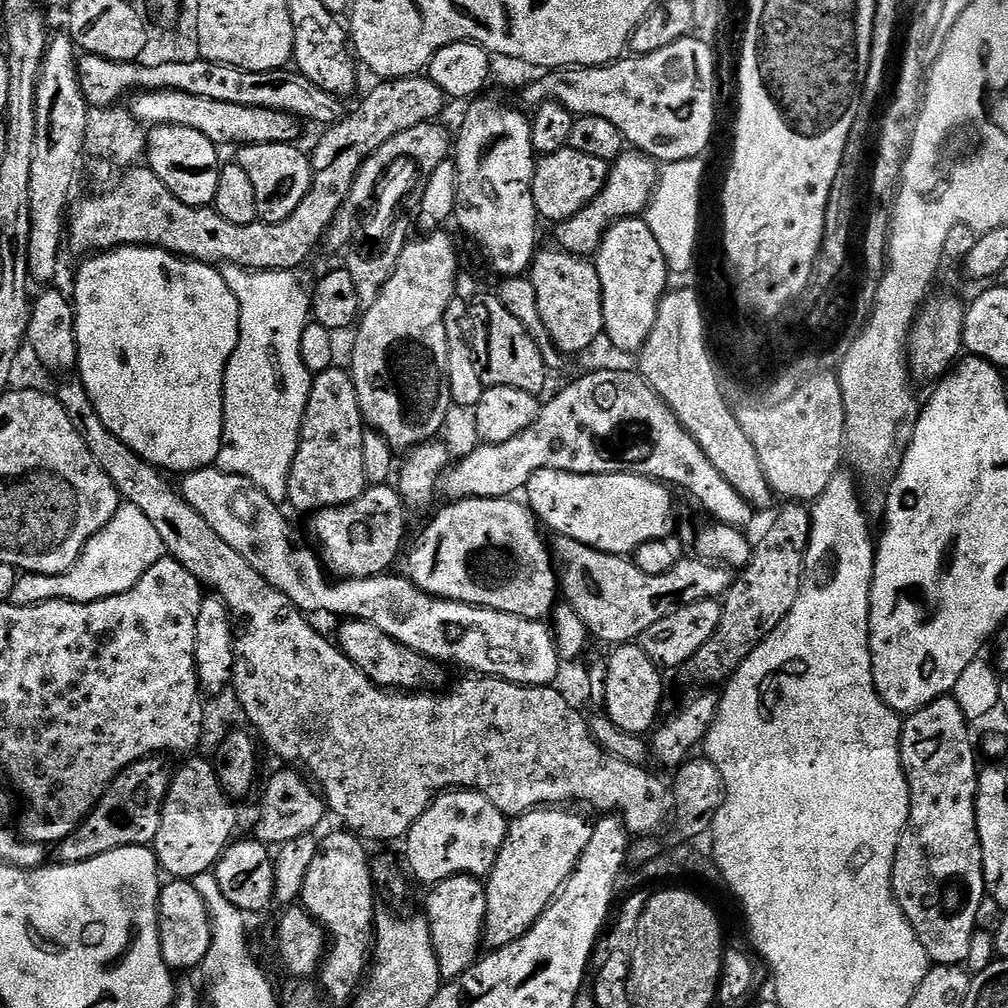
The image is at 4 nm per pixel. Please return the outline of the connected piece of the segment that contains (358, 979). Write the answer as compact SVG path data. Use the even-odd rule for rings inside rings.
M347 830L332 832L316 845L314 862L306 873L299 903L324 927L330 947L318 973L319 987L333 1005L351 1005L370 967L376 927L377 885L372 879L370 855L365 841Z

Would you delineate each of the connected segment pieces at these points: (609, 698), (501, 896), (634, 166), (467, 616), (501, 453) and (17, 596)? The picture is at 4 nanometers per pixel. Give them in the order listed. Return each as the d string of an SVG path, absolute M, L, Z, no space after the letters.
M635 643L621 644L613 652L616 653L606 660L609 677L606 678L603 707L614 726L624 732L647 733L657 723L656 715L659 714L660 703L664 700L664 684L660 681L661 669Z
M541 806L533 808L527 812L523 812L521 816L515 817L509 823L508 833L506 834L506 842L502 846L502 850L498 854L498 862L494 862L492 873L486 878L486 918L484 919L484 938L483 943L489 949L495 950L506 946L510 942L514 942L518 938L522 938L534 926L534 922L538 922L538 918L552 904L556 896L564 888L564 884L576 872L578 862L582 858L582 854L586 850L586 845L590 843L590 834L592 833L593 821L587 820L584 816L579 816L576 812L571 812L571 807L568 806Z
M625 150L611 165L608 181L592 203L570 219L559 221L555 225L555 243L565 252L573 252L576 256L585 258L591 257L600 248L609 224L617 220L639 217L647 209L648 203L652 201L652 194L656 191L657 179L657 165L649 157L639 150Z
M215 466L211 468L200 468L196 472L189 472L183 477L184 481L179 481L178 490L186 498L186 502L190 502L190 506L194 506L194 510L198 510L198 514L202 514L202 518L206 518L206 522L210 522L210 527L218 533L218 538L222 538L234 550L238 550L238 554L242 554L242 558L246 558L246 562L250 562L250 566L254 566L254 570L258 570L258 574L262 574L262 578L266 578L266 582L270 582L270 586L274 586L274 590L278 590L282 594L286 594L286 598L290 598L290 602L296 608L305 614L313 614L312 612L325 612L328 616L344 616L348 620L365 620L374 626L378 626L378 630L382 630L382 634L390 634L390 638L394 638L398 642L402 642L402 646L406 646L410 650L414 650L418 654L422 654L426 658L439 662L441 665L457 664L460 668L469 668L469 673L479 674L482 676L491 676L493 680L509 680L515 684L525 684L528 688L542 688L552 686L557 683L556 675L562 668L562 661L559 656L559 650L556 648L556 639L553 636L553 629L549 627L544 620L527 620L518 614L506 614L502 610L490 610L489 608L479 608L473 604L463 604L457 600L443 600L437 596L431 596L422 591L418 585L413 584L407 575L392 576L393 574L385 574L383 576L371 576L370 578L362 578L361 580L342 580L333 579L330 581L329 573L326 571L319 555L315 551L312 552L308 548L299 548L296 540L292 537L292 528L288 525L288 520L283 516L281 505L275 504L270 498L266 498L266 494L262 494L262 490L258 490L258 486L254 486L254 482L250 482L246 478L242 478L238 474L230 474L224 472L221 468Z
M588 372L581 380L576 380L573 384L568 384L553 400L544 400L540 413L534 418L534 422L530 426L526 426L526 430L522 430L522 434L518 434L518 438L510 438L510 442L502 442L501 444L481 443L478 448L473 450L469 456L459 457L444 473L444 478L440 482L439 491L448 495L449 501L458 500L499 500L501 498L512 498L517 495L516 491L527 489L528 479L534 474L538 474L538 470L562 470L570 474L578 474L579 476L605 476L606 474L618 474L619 472L633 472L635 476L649 476L651 480L658 480L662 484L675 486L677 489L685 488L706 511L712 515L711 519L718 524L725 524L731 528L741 530L747 529L747 524L751 522L754 509L752 505L746 502L746 498L742 498L742 494L738 494L738 490L734 490L734 486L730 486L730 482L726 482L726 478L722 478L722 474L718 474L718 470L710 463L710 458L706 458L706 454L702 450L702 446L698 446L698 442L694 442L694 438L690 438L690 434L682 426L682 422L678 422L678 418L670 410L670 406L660 395L644 381L644 377L632 372Z
M124 502L112 521L98 530L90 542L86 542L82 554L70 570L56 576L21 575L12 591L11 603L41 604L47 600L73 600L79 604L98 602L133 588L138 578L142 578L154 562L165 559L165 556L164 543L162 538L158 538L158 530L154 530L150 518L146 518L138 506Z

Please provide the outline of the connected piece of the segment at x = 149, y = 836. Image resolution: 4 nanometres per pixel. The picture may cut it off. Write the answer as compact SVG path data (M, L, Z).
M159 755L148 756L122 770L105 790L103 798L92 807L92 813L55 845L55 863L77 864L98 858L98 854L106 854L110 850L155 845L158 822L162 822L162 806L170 783L170 768L168 772L167 766L160 760L163 759Z

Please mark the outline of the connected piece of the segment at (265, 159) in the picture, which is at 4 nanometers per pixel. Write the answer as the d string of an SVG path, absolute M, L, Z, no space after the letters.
M292 142L283 144L245 144L235 149L235 163L246 170L258 198L258 217L263 223L282 222L302 206L302 198L312 185L312 161L307 151L303 152Z

